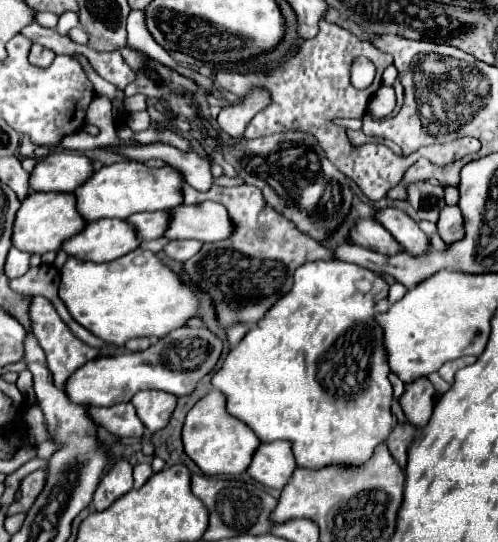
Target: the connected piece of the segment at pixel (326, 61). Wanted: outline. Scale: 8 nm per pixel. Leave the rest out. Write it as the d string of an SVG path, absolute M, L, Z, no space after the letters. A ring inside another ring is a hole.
M322 18L318 26L320 26L320 30L314 38L302 40L302 44L298 46L298 50L294 54L290 54L284 62L270 68L268 72L262 72L262 74L218 72L214 76L214 80L218 80L218 88L228 90L236 96L242 96L248 90L248 86L256 86L256 84L266 86L270 90L272 104L266 110L262 110L260 114L256 114L256 118L248 124L246 134L244 134L246 138L276 134L278 130L288 130L288 128L300 128L300 130L312 132L318 138L318 142L322 144L330 162L334 162L334 166L340 172L344 172L350 180L354 180L358 184L358 188L364 192L364 196L372 202L384 198L386 192L392 186L396 186L402 180L404 172L420 158L428 158L436 166L446 166L446 164L452 164L452 162L464 158L466 154L480 150L480 142L476 138L460 138L460 140L448 142L448 144L434 144L434 146L420 148L414 154L410 154L408 158L396 156L388 146L384 146L380 142L368 142L362 146L354 146L346 136L346 128L336 124L334 120L364 116L364 112L368 108L368 98L374 96L374 92L380 88L382 72L388 64L392 64L392 56L380 52L372 42L358 40L354 34L340 28L338 24L328 22L326 18ZM354 56L366 56L376 66L376 78L374 78L372 86L368 86L366 90L356 90L350 84L350 62L354 60Z

